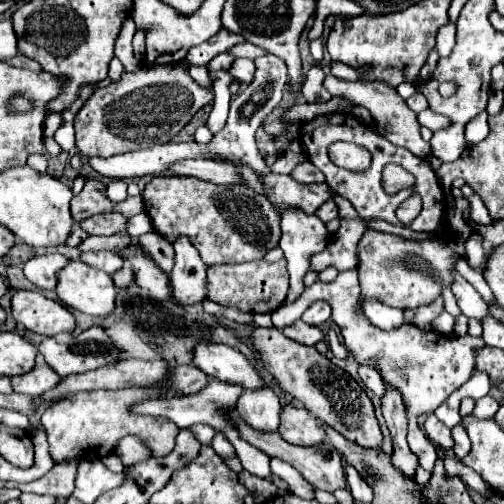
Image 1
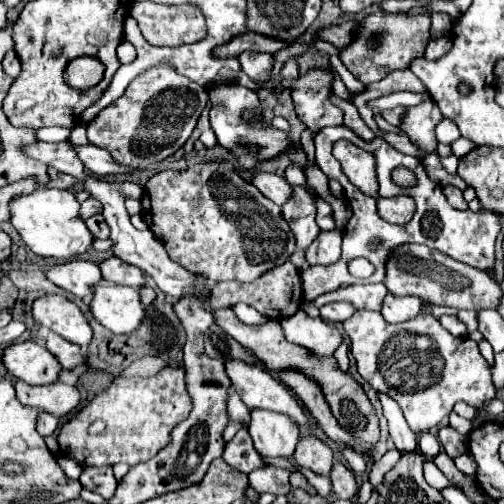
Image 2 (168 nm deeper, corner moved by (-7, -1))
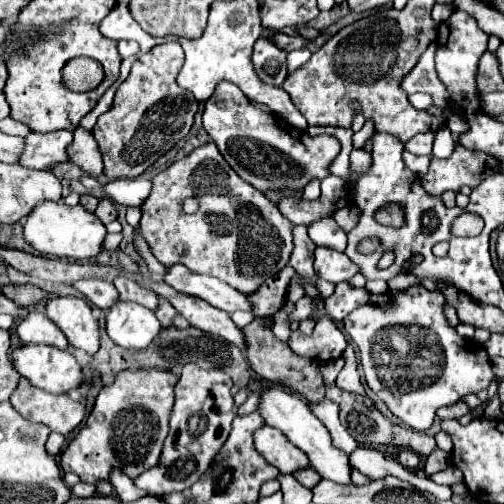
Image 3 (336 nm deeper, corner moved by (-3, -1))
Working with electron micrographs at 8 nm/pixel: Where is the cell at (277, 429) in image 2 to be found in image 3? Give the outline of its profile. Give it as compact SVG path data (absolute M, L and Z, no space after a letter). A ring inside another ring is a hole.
M263 426L255 432L255 446L265 460L269 460L275 468L279 468L281 474L293 474L297 470L309 468L307 454L295 448L287 440L287 436L283 436L283 432L271 426Z

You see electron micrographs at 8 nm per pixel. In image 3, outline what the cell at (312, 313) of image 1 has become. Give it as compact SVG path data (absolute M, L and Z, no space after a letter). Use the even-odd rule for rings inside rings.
M341 282L335 286L335 292L325 298L325 310L333 320L343 320L349 316L355 308L363 306L369 302L369 292L367 288L353 288L349 282Z

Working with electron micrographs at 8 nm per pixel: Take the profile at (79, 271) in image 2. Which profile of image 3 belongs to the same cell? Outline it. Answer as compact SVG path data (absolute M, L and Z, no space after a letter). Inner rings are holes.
M79 280L75 282L75 288L105 312L111 308L111 304L115 304L115 300L119 300L117 288L105 280Z

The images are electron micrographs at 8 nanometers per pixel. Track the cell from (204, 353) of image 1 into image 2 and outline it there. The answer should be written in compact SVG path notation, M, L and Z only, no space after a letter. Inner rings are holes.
M233 358L225 360L225 368L231 386L237 390L241 400L251 410L265 408L265 410L287 414L299 424L299 428L307 424L307 418L297 398L277 376L271 376L259 364L247 364L245 360L233 360Z

